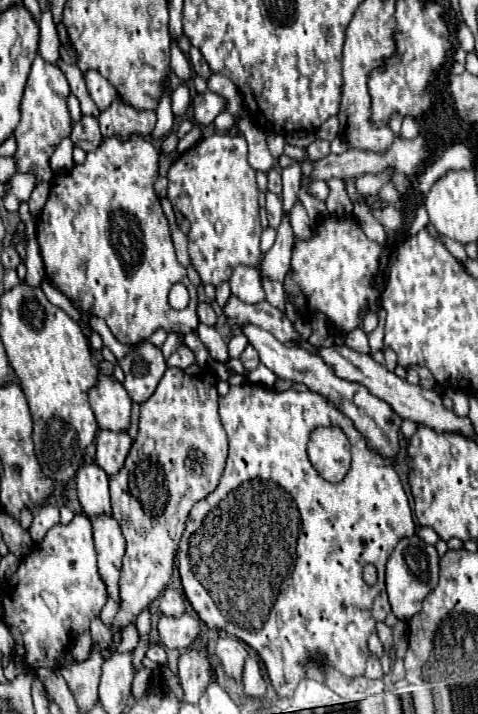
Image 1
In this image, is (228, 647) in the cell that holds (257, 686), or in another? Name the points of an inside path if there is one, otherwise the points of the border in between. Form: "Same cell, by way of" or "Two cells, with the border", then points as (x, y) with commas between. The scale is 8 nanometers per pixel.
Two cells, with the border (240, 684), (242, 681), (244, 663), (246, 657), (248, 657), (250, 653)

